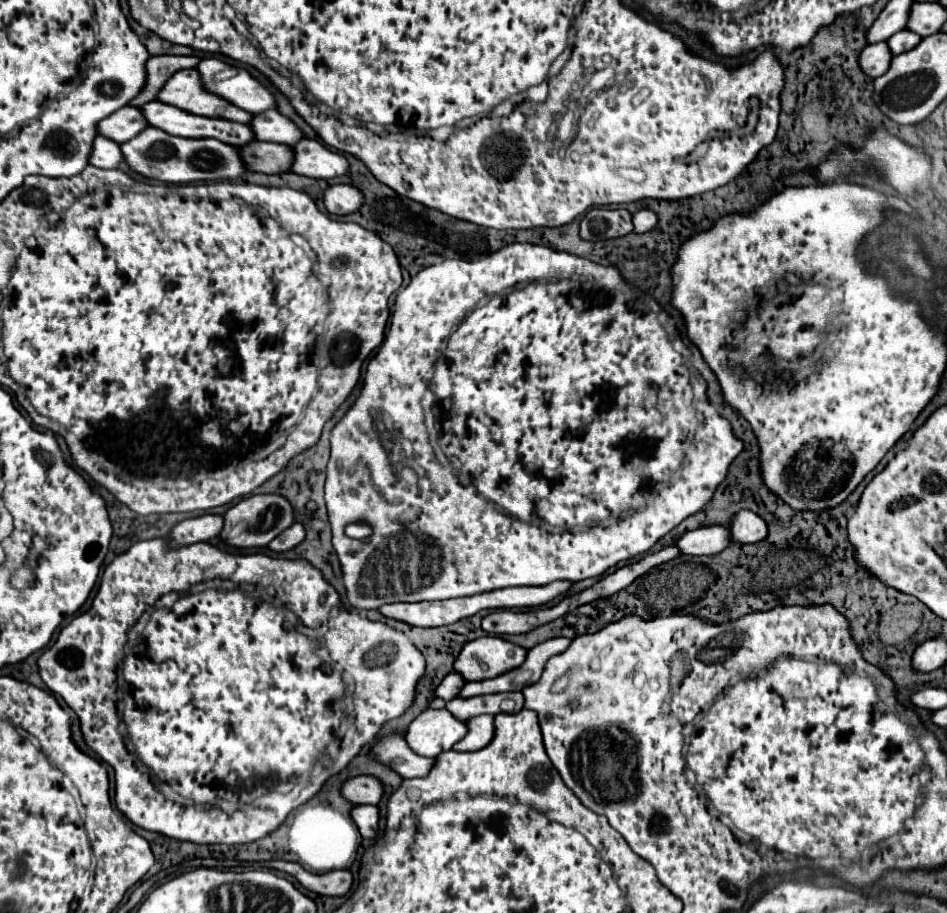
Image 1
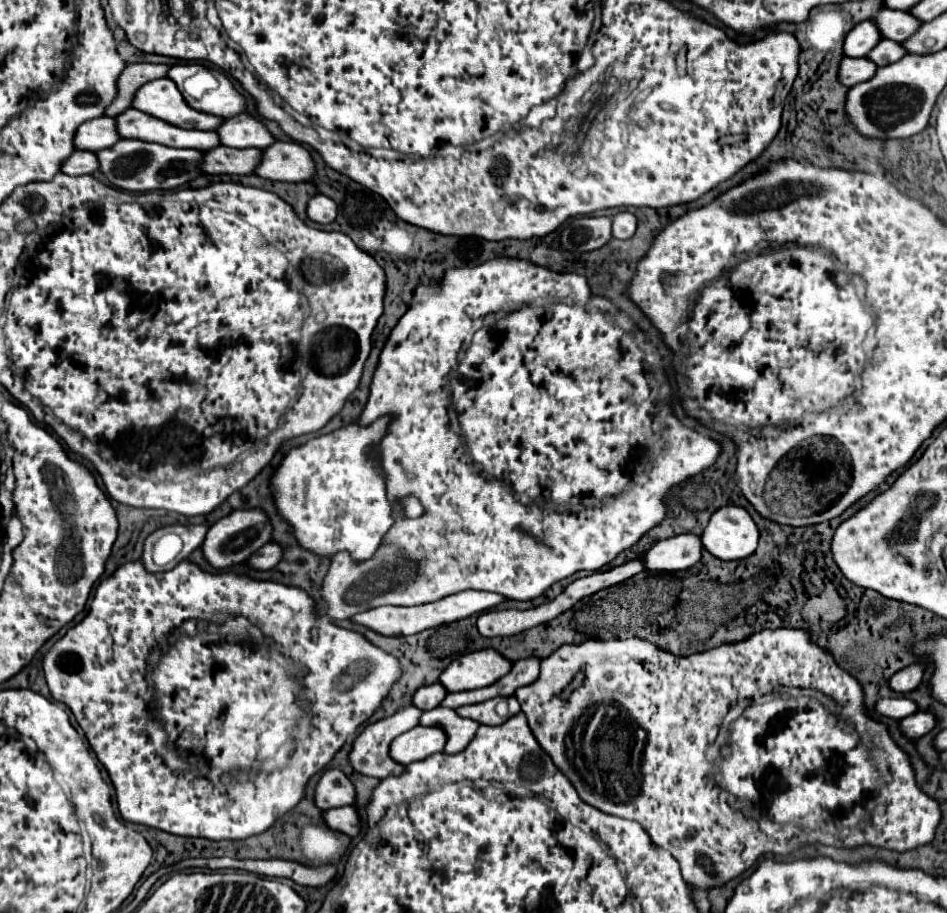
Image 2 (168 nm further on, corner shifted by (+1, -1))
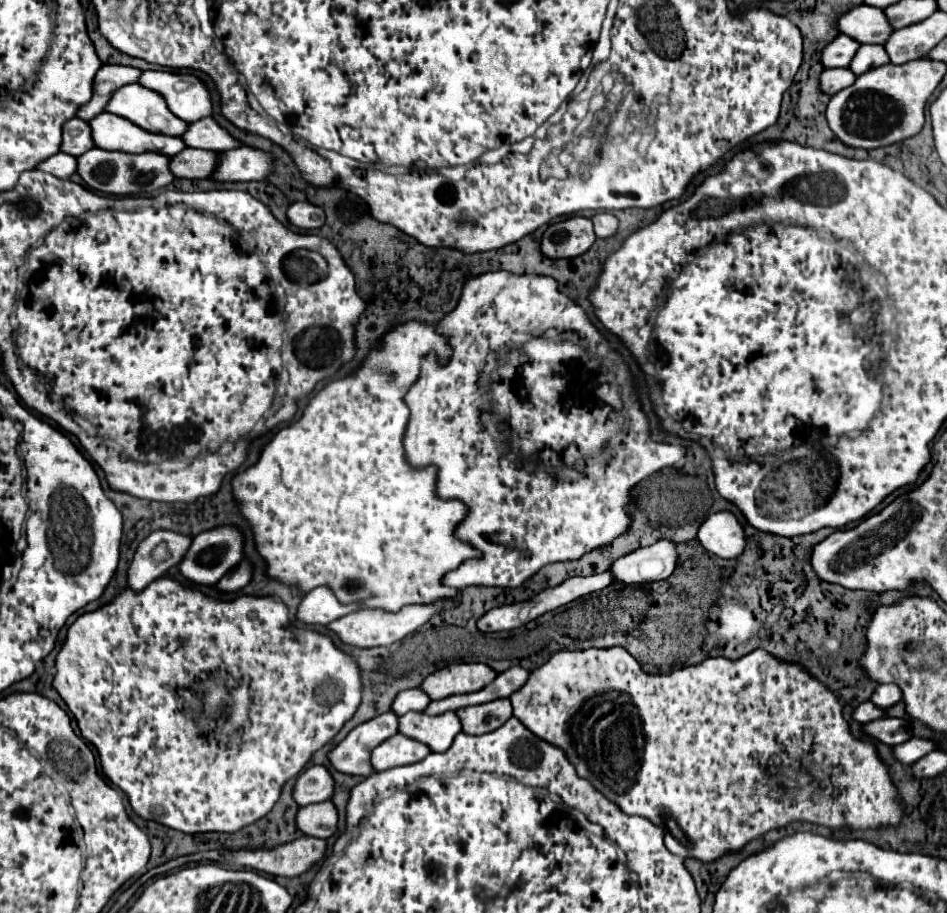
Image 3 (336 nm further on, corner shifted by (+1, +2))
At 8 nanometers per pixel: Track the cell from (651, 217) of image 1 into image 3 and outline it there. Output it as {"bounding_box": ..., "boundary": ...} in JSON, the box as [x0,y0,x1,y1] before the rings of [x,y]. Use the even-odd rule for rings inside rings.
{"bounding_box":[592,213,618,237],"boundary":[[[598,213],[592,217],[592,221],[598,237],[610,237],[618,231],[618,219],[612,213]]]}

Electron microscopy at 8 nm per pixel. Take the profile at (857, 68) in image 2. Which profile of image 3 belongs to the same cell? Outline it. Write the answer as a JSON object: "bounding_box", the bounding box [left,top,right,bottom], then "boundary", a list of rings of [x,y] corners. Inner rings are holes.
{"bounding_box":[820,67,856,95],"boundary":[[[836,67],[836,69],[824,69],[820,75],[820,89],[828,95],[836,95],[844,87],[852,85],[856,81],[856,75],[848,67]]]}

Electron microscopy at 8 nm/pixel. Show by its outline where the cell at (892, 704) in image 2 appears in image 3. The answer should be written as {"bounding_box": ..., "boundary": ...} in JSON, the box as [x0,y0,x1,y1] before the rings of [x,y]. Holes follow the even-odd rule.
{"bounding_box":[854,701,886,723],"boundary":[[[870,701],[860,703],[860,707],[856,707],[856,711],[854,711],[854,719],[860,721],[860,723],[870,723],[870,721],[882,719],[884,715],[886,715],[886,709],[878,707],[878,705],[870,703]]]}

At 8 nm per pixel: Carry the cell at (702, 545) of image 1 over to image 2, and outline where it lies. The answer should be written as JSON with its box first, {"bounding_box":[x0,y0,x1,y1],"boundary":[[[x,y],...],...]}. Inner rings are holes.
{"bounding_box":[640,534,702,572],"boundary":[[[680,534],[656,542],[640,560],[646,572],[678,572],[694,566],[702,558],[700,536]]]}

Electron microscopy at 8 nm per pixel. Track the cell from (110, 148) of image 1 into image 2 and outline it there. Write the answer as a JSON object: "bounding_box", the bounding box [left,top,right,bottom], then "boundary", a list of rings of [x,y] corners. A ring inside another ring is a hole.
{"bounding_box":[64,152,98,176],"boundary":[[[72,152],[72,158],[64,160],[64,174],[70,176],[82,176],[82,174],[92,174],[98,170],[98,160],[96,154],[92,152]]]}

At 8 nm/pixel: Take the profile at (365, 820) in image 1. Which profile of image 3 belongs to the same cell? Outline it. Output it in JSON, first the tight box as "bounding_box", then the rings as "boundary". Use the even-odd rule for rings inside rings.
{"bounding_box":[296,801,338,839],"boundary":[[[332,801],[306,805],[298,809],[296,825],[302,833],[318,839],[328,839],[338,831],[338,809]]]}

